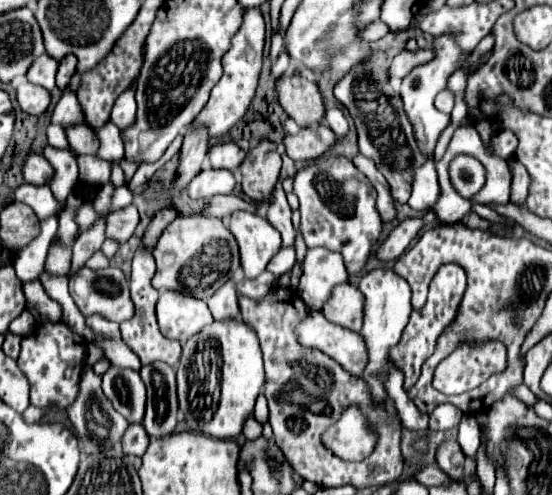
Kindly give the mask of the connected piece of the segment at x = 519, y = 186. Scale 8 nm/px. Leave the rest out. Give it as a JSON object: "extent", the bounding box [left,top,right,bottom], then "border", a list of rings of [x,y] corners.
{"extent":[510,159,528,201],"border":[[[514,159],[510,163],[510,169],[514,173],[510,199],[512,201],[526,201],[526,195],[528,195],[528,173],[524,173],[524,165],[520,165],[518,159]]]}

